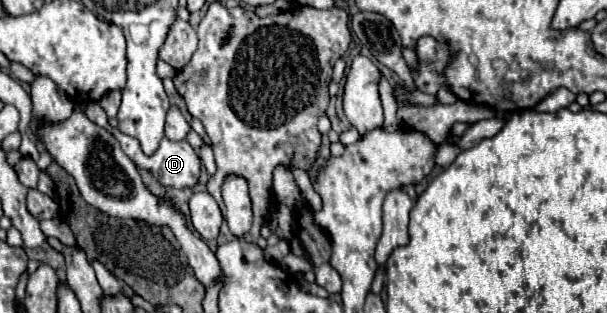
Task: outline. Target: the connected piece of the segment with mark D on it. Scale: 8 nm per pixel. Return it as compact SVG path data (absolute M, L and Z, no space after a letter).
M89 102L85 113L92 122L110 131L114 138L120 142L124 154L126 154L140 170L148 170L162 186L166 186L166 188L168 188L168 186L172 186L172 188L190 188L190 186L194 186L194 184L198 182L198 178L200 178L200 156L194 152L194 148L192 148L186 140L174 142L174 140L168 140L168 138L164 136L162 142L160 142L160 146L158 146L158 150L156 150L152 156L146 156L146 154L142 152L140 142L138 142L136 138L126 136L126 134L122 134L118 128L108 124L107 115L99 102Z

